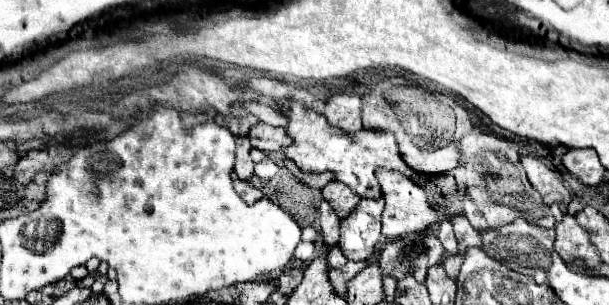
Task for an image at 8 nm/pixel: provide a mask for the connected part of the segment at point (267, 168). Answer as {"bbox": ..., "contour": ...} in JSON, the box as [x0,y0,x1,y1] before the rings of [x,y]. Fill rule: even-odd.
{"bbox":[254,158,279,180],"contour":[[[265,158],[262,162],[255,164],[254,167],[255,176],[263,180],[274,177],[278,171],[279,166],[269,158]]]}

